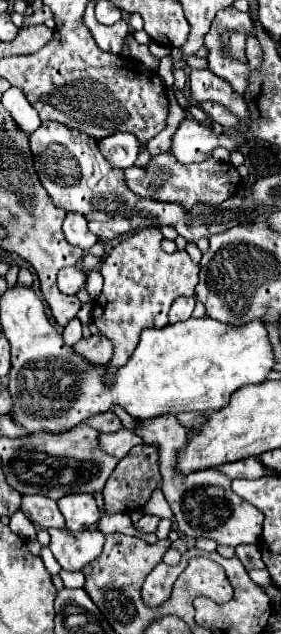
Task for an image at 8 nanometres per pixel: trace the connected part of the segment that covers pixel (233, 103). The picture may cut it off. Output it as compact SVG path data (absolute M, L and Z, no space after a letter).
M193 69L189 75L189 81L191 81L191 97L197 103L215 101L227 107L239 119L249 119L247 103L233 89L229 89L229 83L223 83L223 79L217 79L209 69Z

